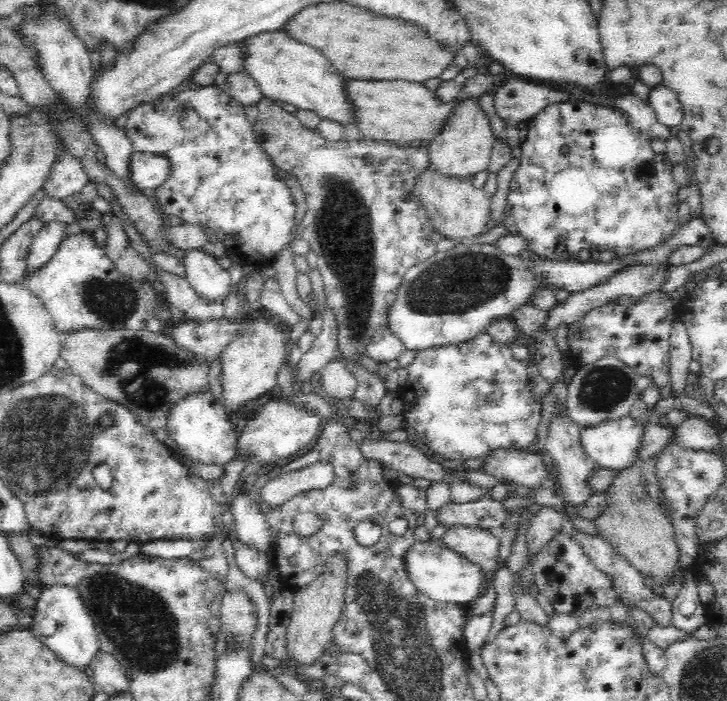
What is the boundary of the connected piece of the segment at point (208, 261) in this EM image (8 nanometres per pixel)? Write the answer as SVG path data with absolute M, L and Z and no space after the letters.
M194 249L185 253L182 262L185 267L185 279L198 296L211 303L222 302L226 299L231 288L230 273L218 264L214 255L206 254L202 249Z

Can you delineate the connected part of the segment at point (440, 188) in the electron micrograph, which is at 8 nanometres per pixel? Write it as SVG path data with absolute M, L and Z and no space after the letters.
M422 171L414 192L422 201L432 229L440 232L452 242L467 244L474 236L482 236L491 228L491 200L483 189L475 188L471 180L448 180L444 176L433 175L432 171Z

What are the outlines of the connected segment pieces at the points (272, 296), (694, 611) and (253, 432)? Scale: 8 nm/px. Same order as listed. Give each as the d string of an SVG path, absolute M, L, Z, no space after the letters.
M274 277L264 280L264 286L260 290L260 298L257 306L266 308L268 312L274 315L278 314L286 326L300 322L300 315L294 312L294 309L286 302L280 285L278 285L278 281Z
M687 568L682 588L670 602L670 622L688 634L707 624L707 607L699 599L698 583L696 576Z
M286 398L283 400L272 400L262 406L257 412L256 418L246 423L240 435L238 457L243 453L254 453L254 462L262 464L273 464L278 460L287 460L299 453L300 450L308 450L310 446L320 437L323 420L314 412L308 412Z

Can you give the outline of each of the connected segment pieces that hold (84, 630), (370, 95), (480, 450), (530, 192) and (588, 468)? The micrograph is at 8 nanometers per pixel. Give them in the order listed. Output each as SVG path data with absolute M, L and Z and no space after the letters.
M46 584L35 591L37 604L33 621L30 626L35 637L52 649L68 665L75 665L76 668L85 670L90 664L94 655L99 651L96 625L83 596L77 588L68 584Z
M348 80L347 92L355 104L359 123L357 127L362 138L381 140L396 147L426 147L446 127L447 120L459 107L459 100L440 100L438 93L424 86L406 80Z
M486 332L457 345L432 346L432 348L415 351L413 362L407 367L406 384L399 389L404 406L405 425L414 428L420 442L428 446L428 454L439 454L446 460L462 460L463 462L463 460L470 460L470 458L483 458L492 452L496 452L496 450L516 450L530 447L536 439L536 430L541 420L541 404L535 400L526 366L526 361L519 361L514 358L512 350L507 344L494 340Z
M571 100L560 101L554 104L548 104L540 112L534 114L523 126L525 140L521 143L521 156L519 166L516 170L512 183L508 190L506 198L506 212L514 218L518 234L527 241L526 250L532 254L538 254L542 258L550 260L570 260L570 256L578 255L580 250L611 250L615 256L649 248L664 240L666 236L672 234L672 230L680 225L678 217L678 189L679 186L672 180L673 164L665 158L664 154L656 153L650 147L650 136L646 136L628 120L620 110L616 108L603 107L589 103L588 101L578 101L574 103Z
M558 412L552 420L552 426L548 430L548 442L545 449L549 455L556 461L557 465L557 480L562 486L561 496L566 502L570 502L577 512L584 512L583 508L587 506L589 498L594 494L591 485L591 476L595 474L597 465L585 455L581 448L580 428L569 418L561 417Z

